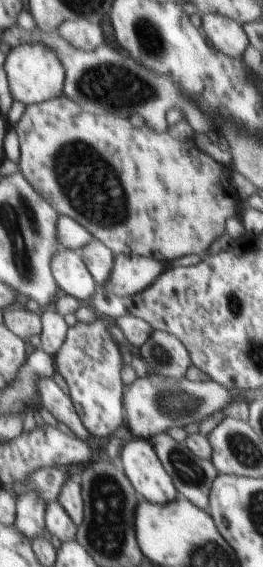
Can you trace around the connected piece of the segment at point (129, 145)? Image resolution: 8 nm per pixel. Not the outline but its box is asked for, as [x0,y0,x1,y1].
[16,95,246,264]

